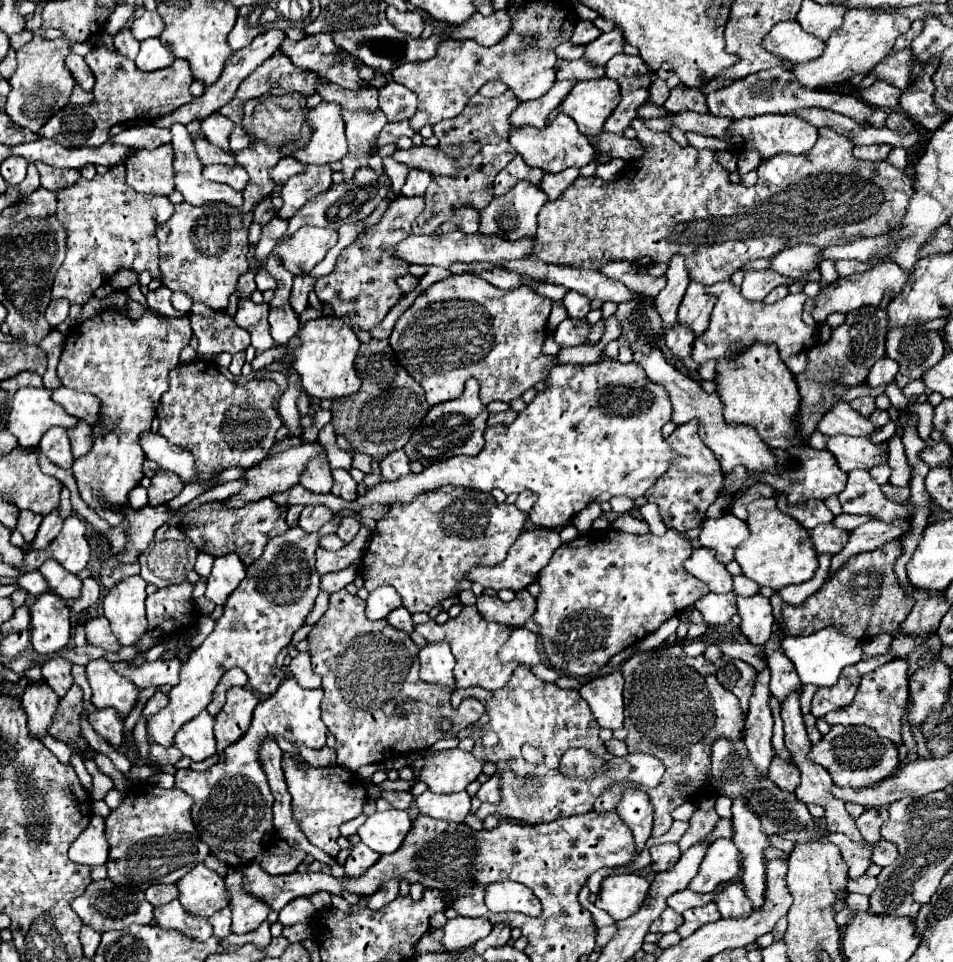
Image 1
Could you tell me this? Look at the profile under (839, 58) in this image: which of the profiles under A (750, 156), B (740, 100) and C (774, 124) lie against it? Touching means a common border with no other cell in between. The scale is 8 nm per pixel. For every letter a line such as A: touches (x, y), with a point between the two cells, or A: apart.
A: apart
B: touches (805, 87)
C: apart

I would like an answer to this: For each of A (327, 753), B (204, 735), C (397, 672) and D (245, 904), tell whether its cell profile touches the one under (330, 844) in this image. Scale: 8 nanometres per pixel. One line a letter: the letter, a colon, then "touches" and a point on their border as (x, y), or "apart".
A: touches (319, 767)
B: apart
C: touches (345, 768)
D: apart

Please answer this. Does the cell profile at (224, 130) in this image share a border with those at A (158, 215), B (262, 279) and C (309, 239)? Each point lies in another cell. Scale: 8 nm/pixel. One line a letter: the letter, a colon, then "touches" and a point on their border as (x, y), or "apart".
A: apart
B: apart
C: apart

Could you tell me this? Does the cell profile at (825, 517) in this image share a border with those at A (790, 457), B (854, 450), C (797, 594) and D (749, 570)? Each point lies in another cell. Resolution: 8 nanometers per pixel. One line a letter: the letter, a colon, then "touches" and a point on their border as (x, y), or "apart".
A: touches (803, 502)
B: apart
C: apart
D: touches (792, 517)

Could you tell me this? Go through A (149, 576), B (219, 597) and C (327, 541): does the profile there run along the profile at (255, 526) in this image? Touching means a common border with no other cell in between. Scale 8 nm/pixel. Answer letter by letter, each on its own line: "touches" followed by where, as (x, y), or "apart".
A: touches (189, 539)
B: touches (234, 553)
C: apart

